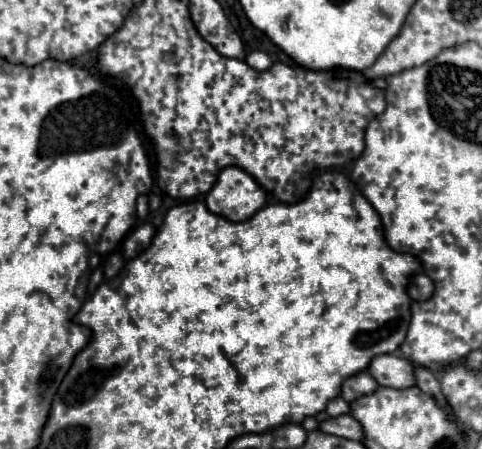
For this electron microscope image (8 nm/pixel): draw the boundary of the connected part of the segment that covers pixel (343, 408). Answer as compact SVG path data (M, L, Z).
M341 396L333 398L333 400L327 404L327 414L329 414L329 416L341 416L341 414L347 414L347 412L349 412L349 404L347 404Z

